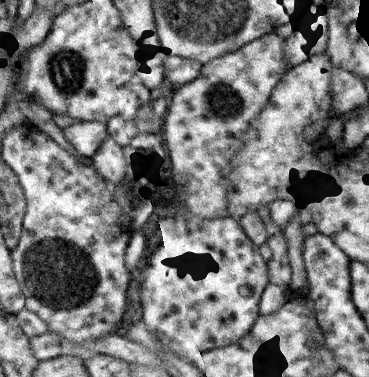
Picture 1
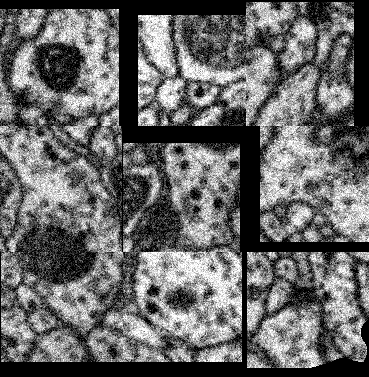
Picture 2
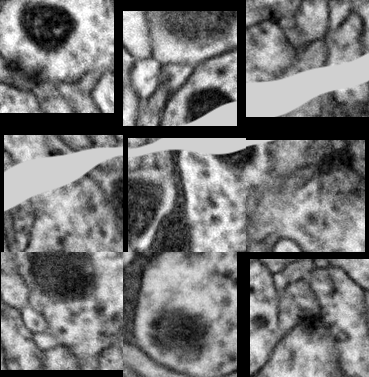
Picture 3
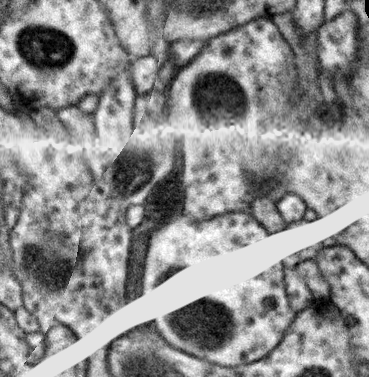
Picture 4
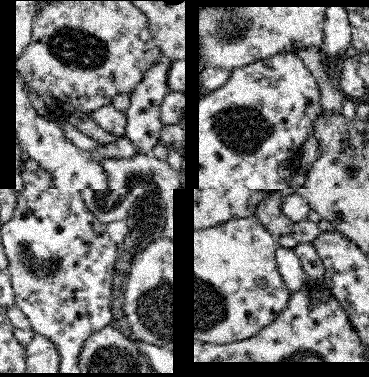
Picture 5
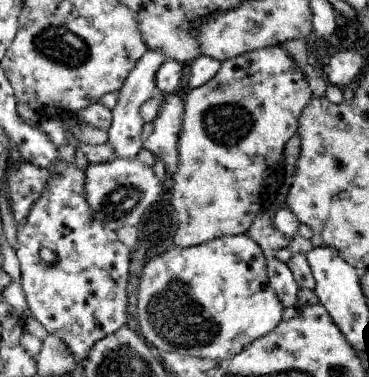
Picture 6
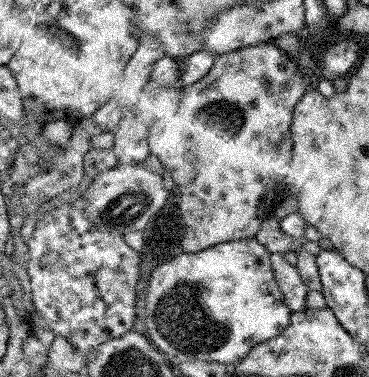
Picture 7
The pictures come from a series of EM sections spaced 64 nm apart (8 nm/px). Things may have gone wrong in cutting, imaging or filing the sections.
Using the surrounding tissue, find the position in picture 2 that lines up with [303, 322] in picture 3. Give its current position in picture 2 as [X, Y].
[297, 294]

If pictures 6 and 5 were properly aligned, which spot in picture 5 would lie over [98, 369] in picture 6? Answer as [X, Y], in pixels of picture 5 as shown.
[86, 365]

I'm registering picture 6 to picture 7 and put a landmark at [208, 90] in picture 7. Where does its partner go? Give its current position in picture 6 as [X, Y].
[215, 94]

